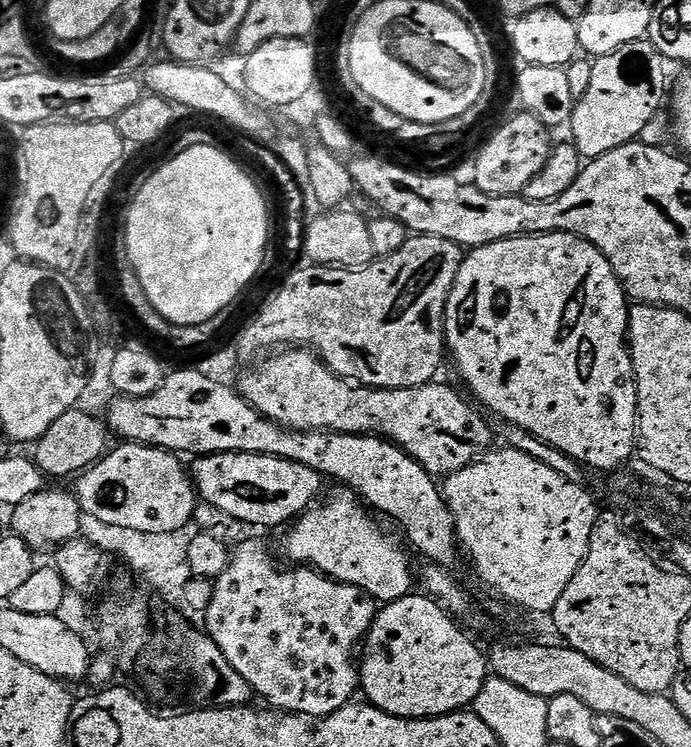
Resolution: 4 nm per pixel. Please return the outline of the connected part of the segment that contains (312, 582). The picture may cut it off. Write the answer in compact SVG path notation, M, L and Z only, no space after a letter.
M248 540L231 553L228 565L214 580L214 596L202 614L206 634L226 654L226 662L246 678L257 697L273 709L323 718L344 708L358 692L358 664L354 657L378 611L377 601L349 584L339 584L307 566L288 566L283 572L260 540Z

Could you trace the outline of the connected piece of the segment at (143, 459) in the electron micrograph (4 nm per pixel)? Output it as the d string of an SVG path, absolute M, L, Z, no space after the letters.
M124 442L121 448L113 447L111 451L100 457L90 468L75 477L74 495L80 503L80 511L93 515L110 526L122 526L142 534L163 534L180 530L193 523L198 497L196 486L192 483L189 469L179 455L168 452L165 448L151 448L149 444Z

